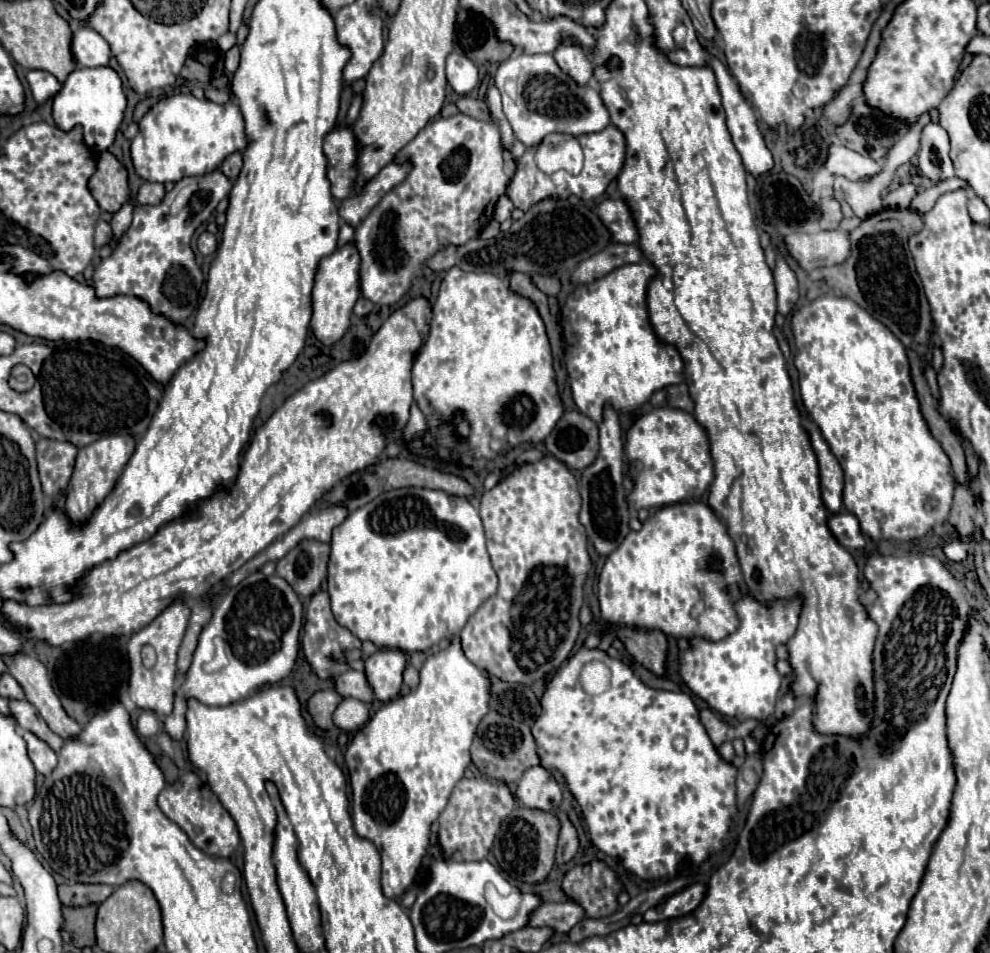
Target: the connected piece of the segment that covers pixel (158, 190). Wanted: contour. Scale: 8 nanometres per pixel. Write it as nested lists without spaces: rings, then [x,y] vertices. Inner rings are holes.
[[[144,183],[138,191],[138,203],[140,205],[158,205],[166,195],[166,187],[160,183]]]

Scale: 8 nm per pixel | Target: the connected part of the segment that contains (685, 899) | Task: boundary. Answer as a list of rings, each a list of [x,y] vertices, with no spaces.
[[[692,883],[690,887],[666,897],[662,903],[658,903],[656,907],[648,909],[644,913],[644,921],[648,923],[656,923],[656,921],[664,921],[664,919],[674,919],[674,917],[682,917],[688,915],[690,911],[694,911],[702,899],[704,899],[704,885],[700,883]]]

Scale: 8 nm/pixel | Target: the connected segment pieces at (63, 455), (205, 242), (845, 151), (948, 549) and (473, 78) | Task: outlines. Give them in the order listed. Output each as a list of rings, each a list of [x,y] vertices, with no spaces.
[[[42,437],[36,443],[40,481],[48,497],[54,497],[66,489],[74,469],[76,453],[78,453],[78,447],[74,447],[72,443],[54,441],[46,437]]]
[[[204,231],[204,233],[198,237],[198,251],[200,251],[202,255],[212,255],[212,253],[216,251],[216,247],[218,247],[218,241],[216,241],[216,237],[214,237],[212,233]]]
[[[834,143],[828,145],[828,157],[822,167],[834,175],[842,175],[852,181],[858,181],[866,175],[874,175],[880,171],[880,163],[876,163],[874,159],[864,157],[848,147],[834,145]]]
[[[950,539],[950,543],[944,547],[944,553],[950,561],[964,561],[968,555],[968,545],[964,541]]]
[[[450,53],[446,59],[446,81],[458,95],[468,95],[478,83],[476,65],[462,53]]]

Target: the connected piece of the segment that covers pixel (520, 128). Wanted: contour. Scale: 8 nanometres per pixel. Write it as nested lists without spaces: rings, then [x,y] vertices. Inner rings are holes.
[[[514,55],[500,63],[494,85],[502,95],[502,111],[510,125],[514,127],[514,135],[526,147],[538,145],[550,133],[564,135],[584,135],[602,131],[608,123],[608,109],[596,87],[580,87],[568,75],[560,71],[552,55]],[[512,83],[516,85],[512,97]]]

